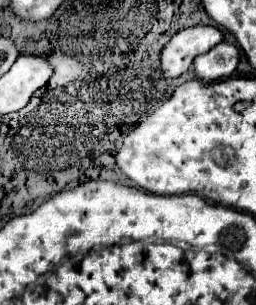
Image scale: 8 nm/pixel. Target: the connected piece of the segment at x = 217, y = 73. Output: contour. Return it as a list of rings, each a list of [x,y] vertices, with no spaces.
[[[228,42],[216,44],[210,52],[194,60],[194,72],[202,82],[214,82],[232,76],[240,62],[240,48]]]

